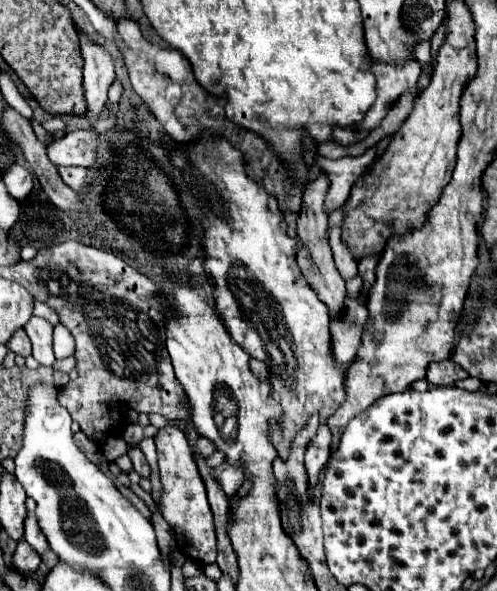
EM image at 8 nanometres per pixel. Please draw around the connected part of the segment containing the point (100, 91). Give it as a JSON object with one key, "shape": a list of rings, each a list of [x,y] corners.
{"shape":[[[79,34],[81,52],[85,60],[83,68],[83,90],[87,100],[87,118],[99,118],[107,104],[107,90],[115,80],[113,60],[107,50],[91,44],[85,34]]]}

